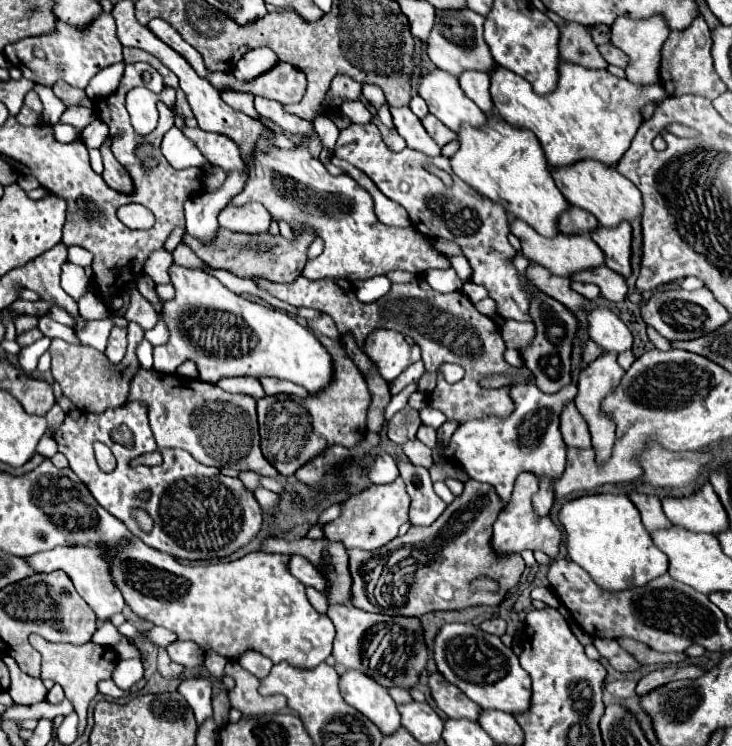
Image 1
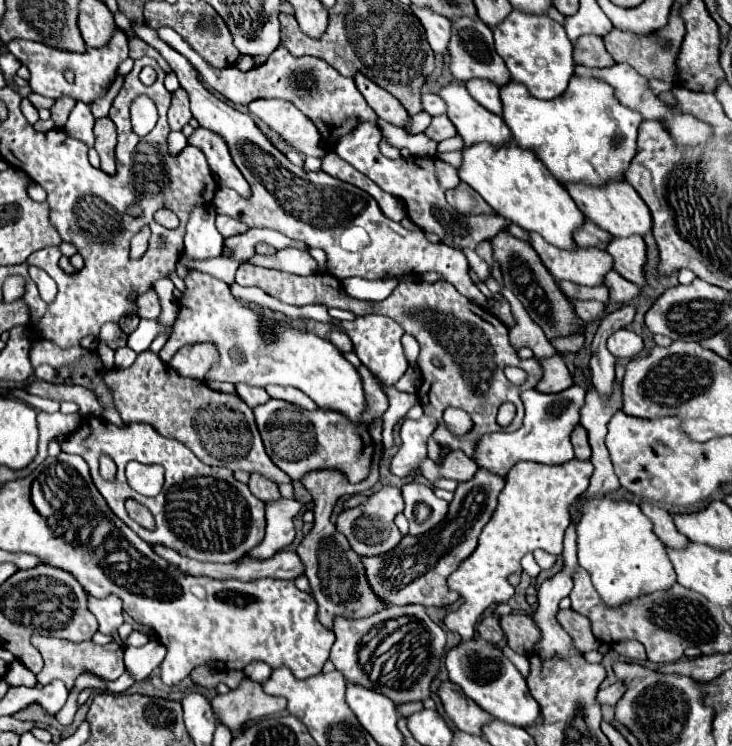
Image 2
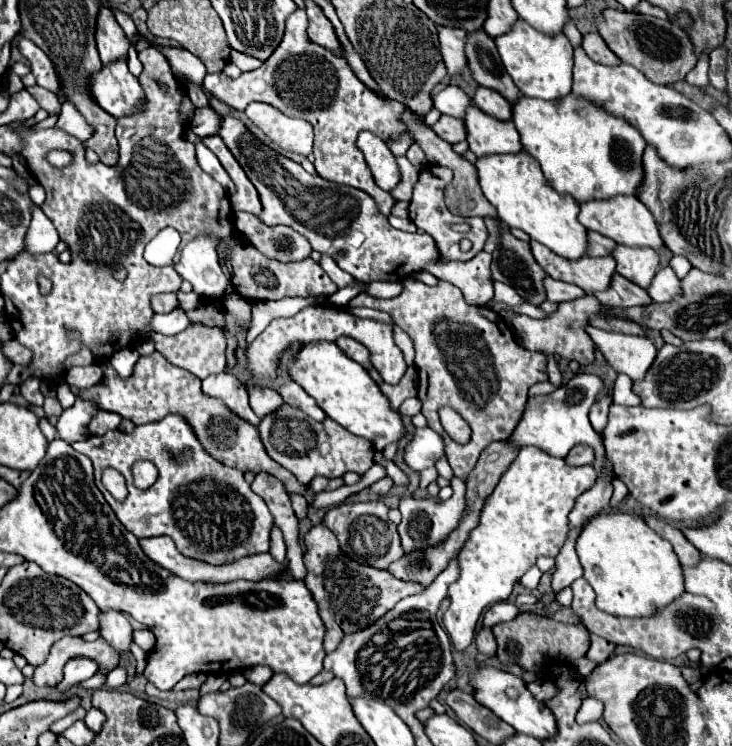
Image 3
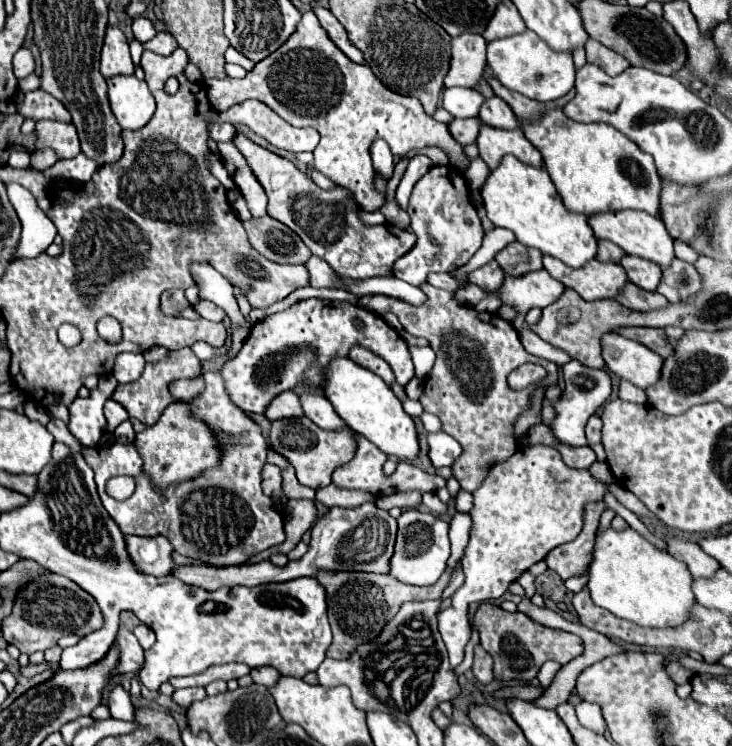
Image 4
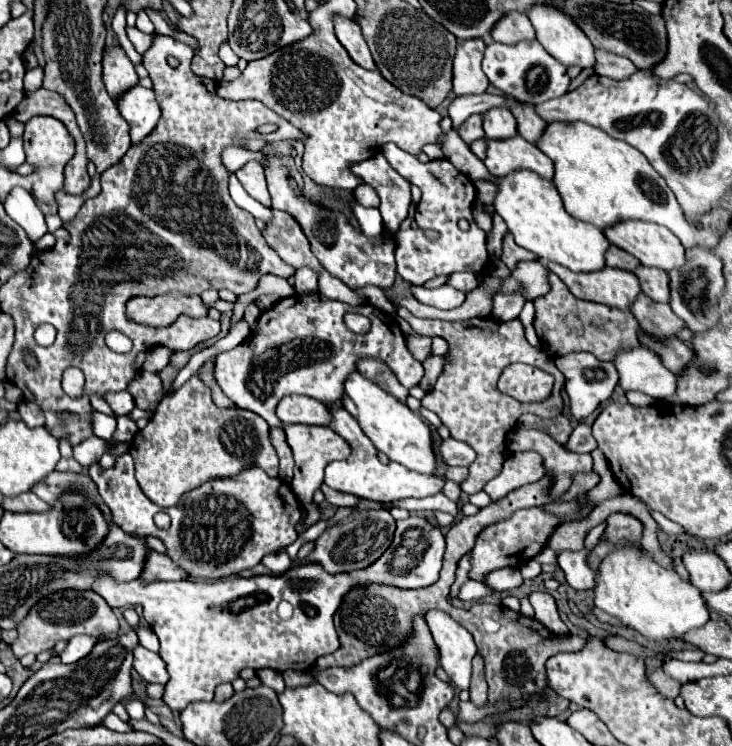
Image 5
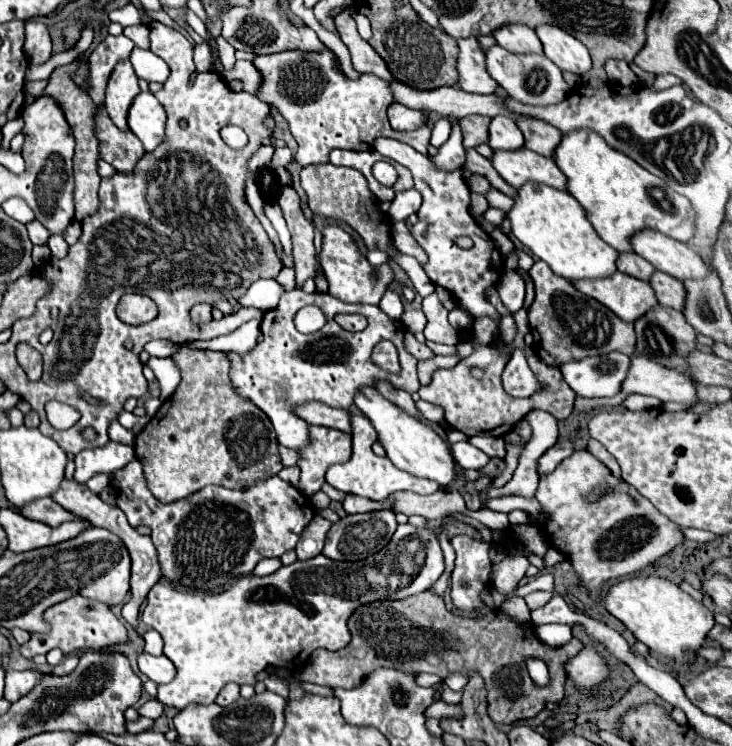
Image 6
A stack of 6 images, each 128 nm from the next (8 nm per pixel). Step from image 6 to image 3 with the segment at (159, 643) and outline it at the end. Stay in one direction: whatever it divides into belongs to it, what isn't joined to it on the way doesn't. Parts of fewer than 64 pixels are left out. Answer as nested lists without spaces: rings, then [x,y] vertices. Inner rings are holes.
[[[148,628],[136,630],[136,632],[134,632],[134,640],[136,640],[136,644],[138,644],[144,652],[150,652],[150,650],[154,648],[154,642],[156,642],[154,634],[152,634]]]

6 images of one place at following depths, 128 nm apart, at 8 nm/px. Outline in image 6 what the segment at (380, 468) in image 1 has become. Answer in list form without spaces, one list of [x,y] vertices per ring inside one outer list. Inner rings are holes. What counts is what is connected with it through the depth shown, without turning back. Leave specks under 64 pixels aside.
[[[458,442],[458,444],[452,444],[452,454],[456,458],[456,462],[464,468],[464,470],[478,470],[478,468],[484,468],[490,458],[476,446],[472,446],[470,442]]]

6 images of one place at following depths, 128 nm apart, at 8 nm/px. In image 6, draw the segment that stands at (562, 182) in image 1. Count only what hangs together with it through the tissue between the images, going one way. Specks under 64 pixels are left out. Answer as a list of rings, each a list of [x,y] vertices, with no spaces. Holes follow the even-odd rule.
[[[644,230],[632,238],[634,252],[678,280],[702,280],[710,274],[698,252],[656,230]]]

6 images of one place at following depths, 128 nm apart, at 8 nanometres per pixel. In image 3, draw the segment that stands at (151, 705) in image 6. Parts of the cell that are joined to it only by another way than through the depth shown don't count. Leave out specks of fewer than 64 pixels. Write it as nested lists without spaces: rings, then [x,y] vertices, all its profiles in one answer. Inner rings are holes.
[[[122,666],[114,668],[114,670],[108,674],[108,680],[106,680],[108,688],[118,688],[118,686],[122,686],[124,682],[126,682],[126,670],[124,670]],[[88,710],[88,714],[86,714],[84,722],[86,722],[86,724],[90,724],[90,728],[92,728],[92,730],[96,730],[96,728],[100,728],[100,730],[102,730],[102,726],[104,726],[104,722],[106,722],[106,714],[104,714],[102,710]]]

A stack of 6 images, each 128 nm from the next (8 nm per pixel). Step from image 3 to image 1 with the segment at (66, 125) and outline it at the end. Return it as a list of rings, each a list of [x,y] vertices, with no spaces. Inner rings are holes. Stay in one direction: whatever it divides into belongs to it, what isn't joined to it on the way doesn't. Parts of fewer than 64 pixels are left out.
[[[72,106],[72,108],[68,108],[68,110],[62,114],[60,120],[62,120],[64,124],[74,126],[76,130],[84,130],[84,128],[92,122],[92,118],[96,118],[94,110],[84,108],[84,106]]]

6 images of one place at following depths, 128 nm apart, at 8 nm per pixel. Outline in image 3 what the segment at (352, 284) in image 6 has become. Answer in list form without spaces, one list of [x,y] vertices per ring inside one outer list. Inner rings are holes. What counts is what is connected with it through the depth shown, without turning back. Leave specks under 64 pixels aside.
[[[222,118],[220,136],[260,194],[262,212],[258,218],[264,224],[284,224],[294,228],[298,234],[302,234],[310,242],[310,246],[316,252],[334,258],[336,264],[344,272],[352,274],[356,280],[402,282],[404,276],[408,276],[408,272],[428,270],[436,278],[446,280],[454,284],[456,288],[460,288],[468,304],[484,306],[494,296],[494,286],[492,286],[494,282],[490,276],[492,256],[488,252],[478,252],[468,262],[440,264],[434,240],[428,234],[422,234],[422,232],[408,234],[408,232],[392,228],[386,216],[378,212],[374,200],[366,192],[352,186],[328,182],[320,176],[310,176],[298,162],[286,156],[280,156],[268,146],[264,146],[236,118]],[[356,232],[364,236],[364,242],[358,246],[348,242],[348,238]]]

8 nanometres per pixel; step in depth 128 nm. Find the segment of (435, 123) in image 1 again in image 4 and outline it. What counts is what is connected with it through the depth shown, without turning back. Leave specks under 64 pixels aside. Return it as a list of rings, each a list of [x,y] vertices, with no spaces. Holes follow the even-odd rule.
[[[466,118],[466,120],[452,120],[448,124],[450,134],[462,144],[472,144],[476,142],[476,136],[480,134],[480,120],[478,118]]]

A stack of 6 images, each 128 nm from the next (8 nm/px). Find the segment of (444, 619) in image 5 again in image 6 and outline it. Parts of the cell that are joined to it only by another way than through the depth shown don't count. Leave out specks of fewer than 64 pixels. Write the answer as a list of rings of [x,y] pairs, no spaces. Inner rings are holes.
[[[462,673],[448,675],[447,681],[449,688],[454,690],[454,692],[462,692],[464,686],[468,684],[468,678],[466,678]]]

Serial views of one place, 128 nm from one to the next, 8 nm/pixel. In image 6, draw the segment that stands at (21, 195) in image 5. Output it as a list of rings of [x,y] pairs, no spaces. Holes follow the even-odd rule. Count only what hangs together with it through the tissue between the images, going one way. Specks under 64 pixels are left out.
[[[8,198],[4,204],[2,204],[4,212],[8,216],[12,216],[14,220],[22,222],[22,224],[28,224],[34,220],[34,212],[28,208],[28,204],[22,200],[22,198]]]

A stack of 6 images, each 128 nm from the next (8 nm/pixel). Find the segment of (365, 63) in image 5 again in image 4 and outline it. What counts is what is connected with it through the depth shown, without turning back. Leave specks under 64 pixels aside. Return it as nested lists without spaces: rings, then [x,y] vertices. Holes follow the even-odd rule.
[[[316,6],[314,8],[314,14],[318,16],[320,24],[324,26],[324,30],[328,32],[328,36],[332,38],[332,42],[356,64],[362,64],[364,62],[364,56],[362,52],[348,40],[348,32],[346,28],[336,20],[336,16],[332,16],[332,12],[328,8],[322,8],[322,6]]]

